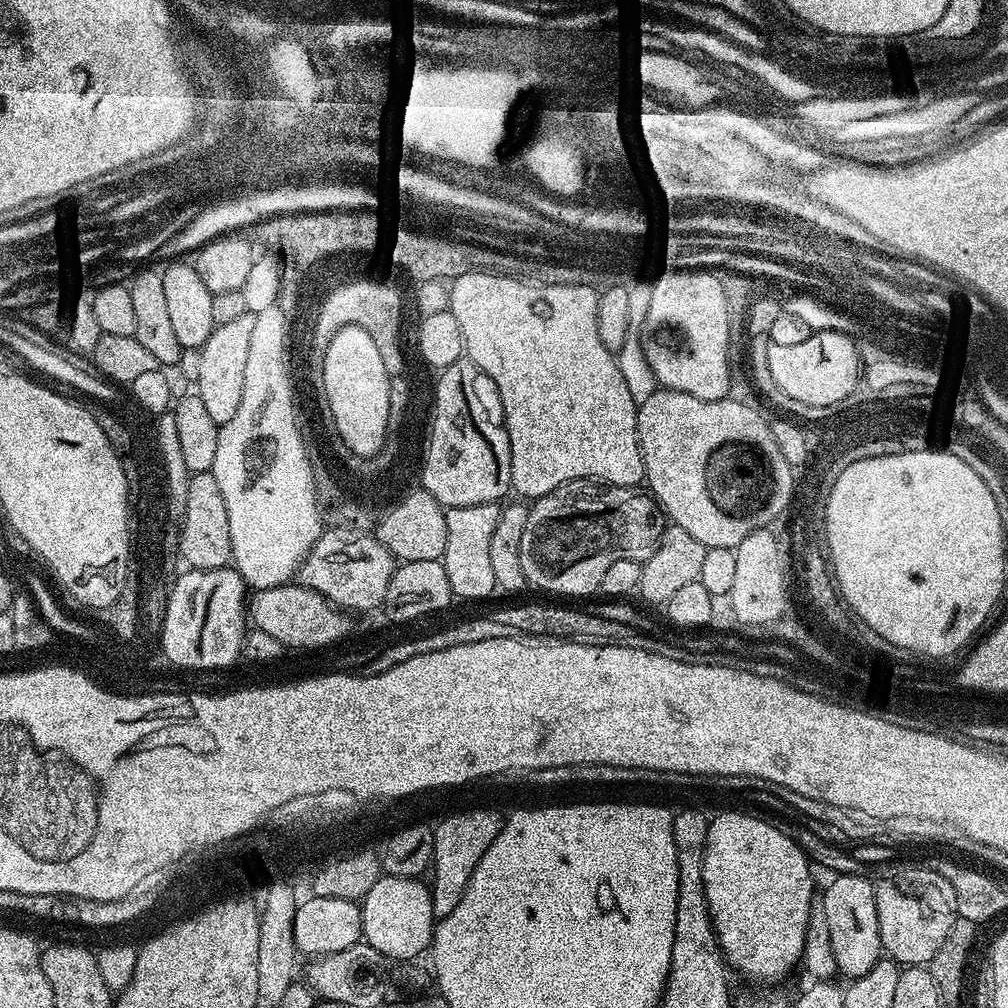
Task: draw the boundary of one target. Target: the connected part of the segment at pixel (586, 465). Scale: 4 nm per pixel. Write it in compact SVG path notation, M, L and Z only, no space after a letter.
M462 274L461 277L453 279L450 286L452 286L452 293L449 294L448 300L450 303L450 310L454 314L454 318L458 318L458 330L462 330L462 338L464 339L464 350L467 359L471 360L485 377L492 379L492 384L496 387L496 392L500 395L500 404L498 400L498 408L502 413L502 423L504 429L508 432L508 441L510 442L510 474L512 475L511 491L517 492L517 497L528 498L524 496L532 496L531 498L539 498L550 494L550 490L554 490L563 484L570 484L573 482L599 482L604 486L611 486L613 488L635 488L644 480L644 459L640 453L640 439L636 433L636 410L638 401L632 397L630 390L626 390L626 378L622 378L620 373L620 365L617 357L610 350L606 350L606 346L602 346L602 338L598 338L598 293L589 286L547 286L547 287L527 287L522 282L516 282L508 277L494 277L491 274Z

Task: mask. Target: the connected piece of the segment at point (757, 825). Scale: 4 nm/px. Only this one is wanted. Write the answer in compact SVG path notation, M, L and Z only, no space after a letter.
M720 812L714 815L708 822L708 837L706 838L706 850L702 862L702 882L706 890L706 906L712 919L712 925L716 931L716 937L720 943L720 950L724 953L724 959L733 973L741 972L748 980L761 980L761 985L772 986L775 980L784 980L801 963L804 954L804 943L806 942L806 922L810 918L812 901L812 872L808 869L810 863L803 847L799 848L786 833L756 816L747 816L744 812Z

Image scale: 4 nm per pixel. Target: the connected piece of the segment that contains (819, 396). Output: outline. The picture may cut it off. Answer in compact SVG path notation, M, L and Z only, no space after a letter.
M813 331L812 336L797 344L778 344L769 346L770 371L787 393L799 396L811 403L829 403L844 397L855 381L856 341L842 332Z

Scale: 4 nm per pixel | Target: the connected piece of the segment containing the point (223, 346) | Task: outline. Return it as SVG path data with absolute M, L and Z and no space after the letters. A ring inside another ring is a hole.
M243 312L234 322L218 324L212 329L210 338L199 349L200 361L196 364L196 388L202 406L214 418L216 425L230 422L242 402L242 386L246 382L246 357L250 351L250 337L256 321L253 313Z

